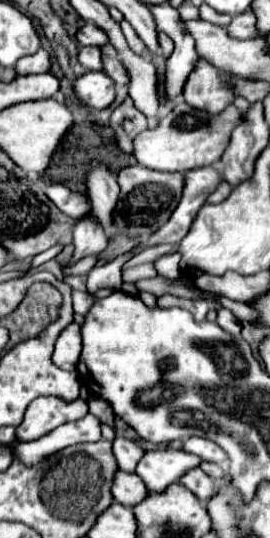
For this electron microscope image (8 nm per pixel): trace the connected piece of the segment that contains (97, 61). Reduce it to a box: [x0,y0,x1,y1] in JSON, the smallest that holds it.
[78,46,102,70]

